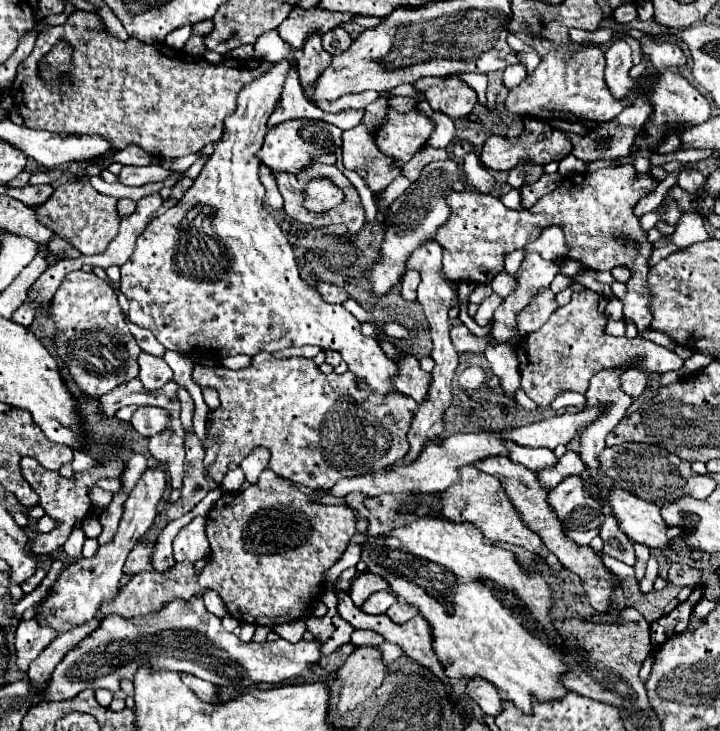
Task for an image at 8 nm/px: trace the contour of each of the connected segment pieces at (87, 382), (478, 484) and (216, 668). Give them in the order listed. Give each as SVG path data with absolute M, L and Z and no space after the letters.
M74 271L64 277L56 291L56 299L50 305L50 319L56 323L56 353L84 395L98 399L120 383L138 377L140 347L124 323L112 287L94 273Z
M464 465L458 469L460 479L446 491L438 493L440 495L440 511L444 513L446 519L450 521L468 521L474 527L482 529L482 535L494 543L512 543L512 545L520 545L532 553L536 553L538 557L542 557L552 569L562 569L560 561L554 557L554 553L550 553L546 549L546 545L542 543L540 535L534 533L532 529L528 529L522 519L518 517L518 513L514 511L514 507L510 505L510 499L506 497L506 493L500 487L500 481L494 475L482 473L478 471L474 465Z
M200 595L190 597L190 599L180 599L180 597L170 599L160 611L150 613L150 619L148 619L148 617L132 617L132 619L128 619L128 617L122 617L122 615L108 615L100 625L102 625L102 627L98 627L86 641L82 641L82 645L78 645L78 649L72 649L72 651L58 663L58 667L56 667L54 673L52 673L52 679L50 679L48 689L46 689L44 695L40 695L40 699L46 699L46 701L62 701L62 699L76 697L76 695L78 695L80 691L84 691L84 689L92 689L92 691L96 691L96 689L108 689L108 691L116 693L116 691L120 691L120 681L122 681L122 679L134 681L134 675L136 675L138 667L142 667L142 665L150 665L152 671L166 669L166 671L180 671L180 673L184 671L184 673L192 673L192 675L196 675L196 677L200 677L200 679L204 679L204 681L212 681L212 683L216 683L216 685L220 685L220 687L224 687L224 689L242 689L242 687L252 687L252 685L258 685L258 683L282 683L282 681L286 681L286 679L292 679L292 677L300 675L300 671L302 671L308 663L320 661L320 659L322 659L318 641L312 641L312 643L308 643L308 641L298 641L296 645L294 645L294 643L288 643L288 641L284 641L284 639L278 639L278 641L274 641L274 643L268 643L268 641L266 641L266 643L254 643L254 641L248 641L248 643L246 643L246 641L242 641L240 637L236 637L234 633L226 633L226 631L222 629L220 617L212 615L212 613L204 607L204 601L202 601Z

